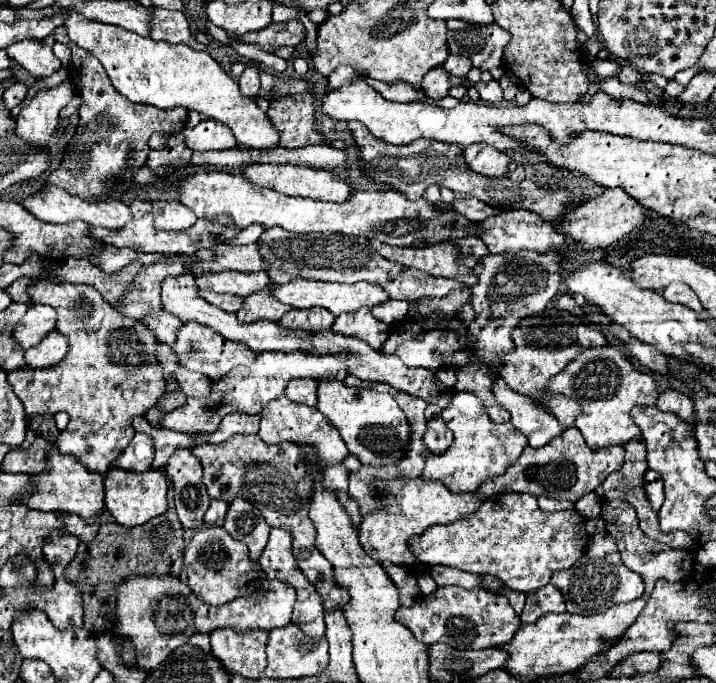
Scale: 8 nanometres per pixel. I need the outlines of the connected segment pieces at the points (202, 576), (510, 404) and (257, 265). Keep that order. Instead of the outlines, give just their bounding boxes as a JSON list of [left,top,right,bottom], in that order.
[[178,527,266,605],[494,377,564,447],[192,243,268,275]]

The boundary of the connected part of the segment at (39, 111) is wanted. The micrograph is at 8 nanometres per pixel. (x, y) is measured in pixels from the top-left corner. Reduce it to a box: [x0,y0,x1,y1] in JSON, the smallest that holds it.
[16,81,76,147]

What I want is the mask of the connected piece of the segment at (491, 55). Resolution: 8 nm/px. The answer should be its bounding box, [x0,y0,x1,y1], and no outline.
[446,19,510,81]

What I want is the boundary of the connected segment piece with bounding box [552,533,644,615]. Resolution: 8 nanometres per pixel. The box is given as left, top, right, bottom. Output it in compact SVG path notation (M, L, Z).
M608 533L594 535L590 549L584 553L580 563L576 563L568 571L556 571L552 575L552 583L562 591L568 613L574 613L574 615L604 613L606 609L610 609L618 603L624 603L624 601L638 599L644 593L642 577L638 573L630 571L622 563L622 559L618 555L618 547Z

